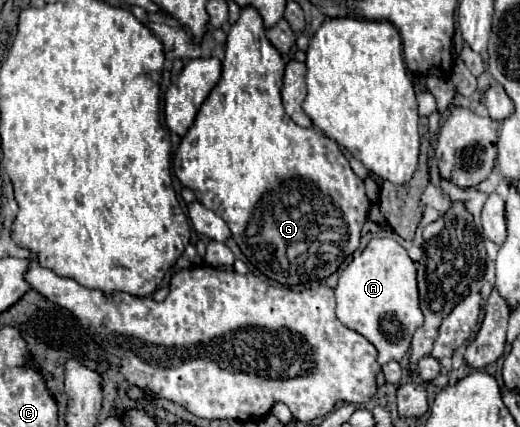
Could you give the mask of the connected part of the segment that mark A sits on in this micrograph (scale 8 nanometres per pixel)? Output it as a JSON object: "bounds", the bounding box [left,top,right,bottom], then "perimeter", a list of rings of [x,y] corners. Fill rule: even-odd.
{"bounds":[336,238,422,362],"perimeter":[[[372,238],[370,244],[352,256],[342,268],[336,286],[336,316],[350,330],[360,332],[378,352],[378,362],[400,362],[408,352],[416,328],[422,326],[416,266],[408,252],[392,238]]]}

